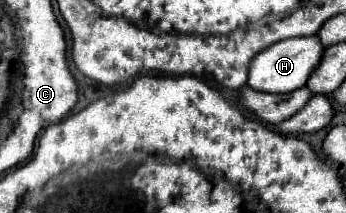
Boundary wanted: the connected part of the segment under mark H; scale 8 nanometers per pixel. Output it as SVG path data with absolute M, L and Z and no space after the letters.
M316 35L312 37L294 37L286 41L278 41L264 51L256 55L256 59L250 61L250 87L264 93L292 93L306 85L306 79L314 71L314 67L320 63L322 57L322 43Z

